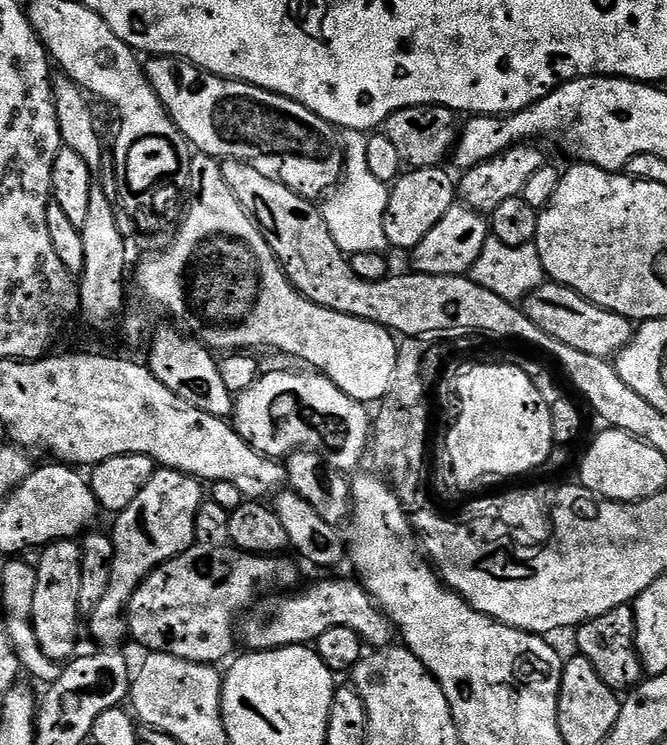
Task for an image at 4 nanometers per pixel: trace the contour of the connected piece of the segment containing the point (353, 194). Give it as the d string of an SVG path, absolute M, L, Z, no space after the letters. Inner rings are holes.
M363 132L343 133L344 174L340 183L322 204L324 221L330 230L330 238L334 238L338 250L342 250L349 257L375 252L384 254L390 248L386 238L386 206L390 188L389 185L378 182L378 178L374 178L370 170L366 159L367 141L368 136Z

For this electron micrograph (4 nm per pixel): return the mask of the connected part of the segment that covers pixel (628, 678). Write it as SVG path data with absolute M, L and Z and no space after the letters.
M632 604L606 610L606 614L587 620L575 629L574 636L575 651L584 656L586 662L590 662L590 666L598 670L598 678L602 678L602 682L606 682L606 686L610 686L618 694L627 693L645 679L644 667L636 653L636 613Z

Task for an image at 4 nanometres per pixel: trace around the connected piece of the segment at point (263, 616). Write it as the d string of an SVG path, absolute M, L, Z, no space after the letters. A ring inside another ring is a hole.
M320 580L293 596L268 596L257 599L243 613L238 624L238 636L244 648L268 652L271 648L292 648L295 644L311 645L330 626L350 626L369 649L387 648L393 643L394 629L379 604L368 595L364 585L352 580Z

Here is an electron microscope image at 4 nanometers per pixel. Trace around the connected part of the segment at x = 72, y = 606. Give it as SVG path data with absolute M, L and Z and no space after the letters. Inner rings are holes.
M75 539L56 540L39 549L40 561L35 561L36 585L34 586L34 610L32 625L42 646L42 654L57 662L67 662L77 655L76 631L82 617L78 610L78 586L80 585L80 547Z

